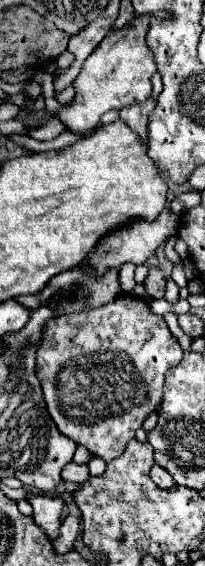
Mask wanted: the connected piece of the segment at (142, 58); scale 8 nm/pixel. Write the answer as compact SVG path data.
M135 17L121 31L109 31L109 35L99 43L99 47L85 59L81 73L73 81L75 97L69 105L61 105L54 98L52 75L37 70L32 76L42 86L45 110L53 111L55 117L73 133L87 133L99 125L103 113L111 109L121 109L145 101L151 95L151 75L157 71L153 53L145 43L145 31L149 27L149 17Z

